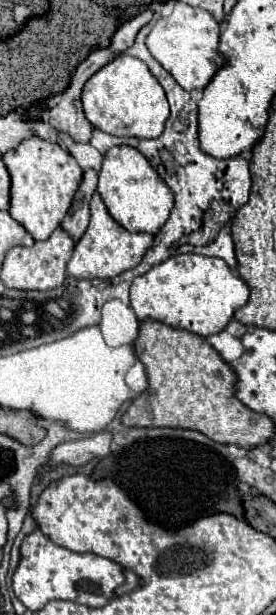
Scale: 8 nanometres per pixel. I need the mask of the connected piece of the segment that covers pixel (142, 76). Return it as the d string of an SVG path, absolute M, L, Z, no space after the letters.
M119 54L115 60L95 72L83 88L83 112L87 120L113 136L157 138L169 118L169 104L157 78L139 58Z

